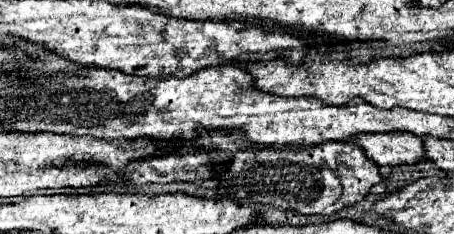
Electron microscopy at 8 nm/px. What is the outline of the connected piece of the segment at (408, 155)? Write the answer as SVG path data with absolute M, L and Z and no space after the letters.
M392 132L392 134L358 134L352 136L352 142L358 144L370 160L378 166L402 166L416 164L426 156L422 138L410 132Z

